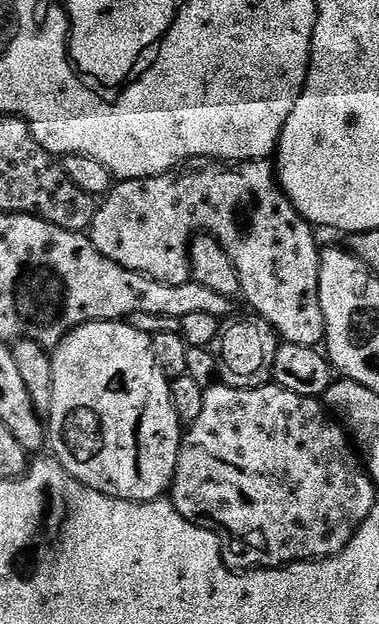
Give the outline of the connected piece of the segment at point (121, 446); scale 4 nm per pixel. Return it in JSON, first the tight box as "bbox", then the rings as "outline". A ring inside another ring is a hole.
{"bbox":[46,321,182,502],"outline":[[[127,321],[119,322],[87,322],[71,330],[67,336],[51,351],[52,367],[54,368],[54,404],[46,415],[46,442],[51,453],[82,484],[102,492],[106,496],[114,496],[131,502],[154,502],[163,499],[171,491],[172,481],[176,475],[176,465],[180,455],[182,441],[182,423],[172,403],[172,384],[158,368],[152,351],[152,335],[138,332]]]}

